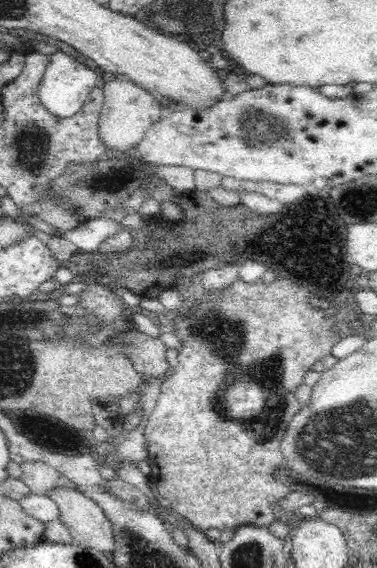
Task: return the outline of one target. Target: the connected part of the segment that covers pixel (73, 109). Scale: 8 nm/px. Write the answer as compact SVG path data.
M56 51L50 55L50 62L44 71L39 89L38 98L46 111L60 119L74 116L89 101L93 88L96 88L96 74L92 65L85 65L74 59L70 54Z

